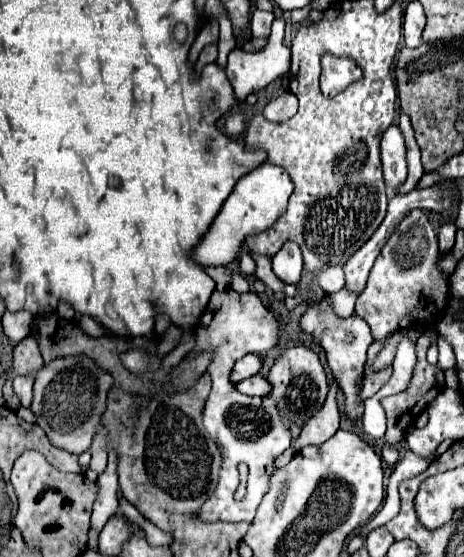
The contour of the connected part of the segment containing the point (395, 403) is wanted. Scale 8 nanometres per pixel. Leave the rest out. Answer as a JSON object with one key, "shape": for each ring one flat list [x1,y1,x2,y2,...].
{"shape":[[425,334,419,336,419,340,417,340,419,364,415,368,411,386,407,388,405,394,396,394,382,400,387,416,385,442,389,446,397,446,403,440,405,430,413,424,413,420,419,416,419,412,423,412,429,406,429,402,433,402,435,396,439,394,435,374,441,372,441,368,427,362,425,354,427,354,428,347,427,336]]}

